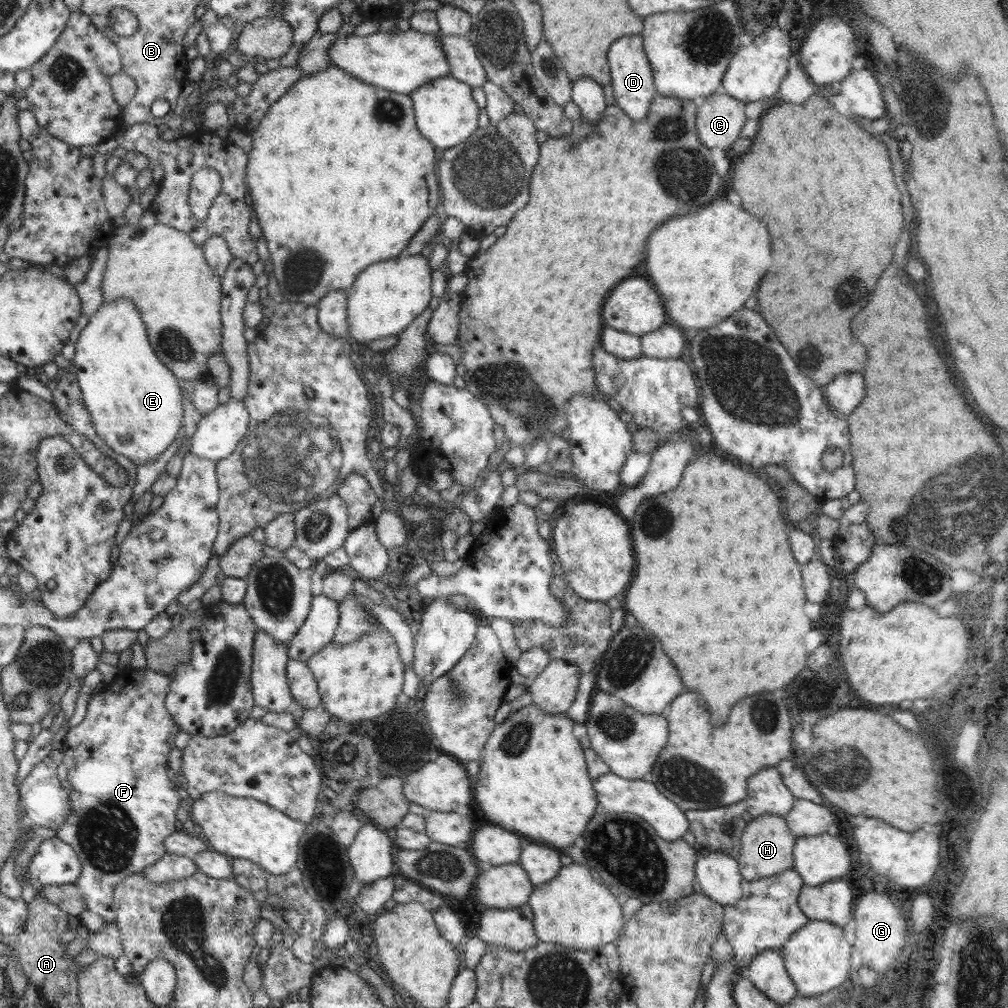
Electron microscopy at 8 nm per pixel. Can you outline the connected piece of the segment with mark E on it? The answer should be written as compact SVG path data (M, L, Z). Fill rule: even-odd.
M116 297L112 301L103 302L98 311L89 318L78 336L75 354L72 356L73 365L78 370L74 374L96 432L114 452L128 457L136 466L155 461L182 434L183 428L179 380L152 350L146 330L134 301L126 297Z

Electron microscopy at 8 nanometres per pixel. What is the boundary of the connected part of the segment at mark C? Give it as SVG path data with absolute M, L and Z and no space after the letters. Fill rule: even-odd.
M722 91L706 97L695 122L700 141L709 149L732 146L741 137L748 105Z

